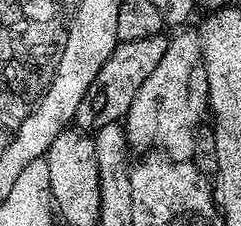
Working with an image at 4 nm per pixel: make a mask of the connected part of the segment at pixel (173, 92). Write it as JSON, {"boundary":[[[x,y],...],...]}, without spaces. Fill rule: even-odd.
{"boundary":[[[179,29],[170,36],[165,57],[161,65],[145,77],[145,85],[137,89],[133,105],[129,105],[125,116],[128,140],[143,149],[162,149],[171,158],[186,163],[197,155],[195,126],[209,111],[209,81],[205,73],[202,43],[199,31]]]}

